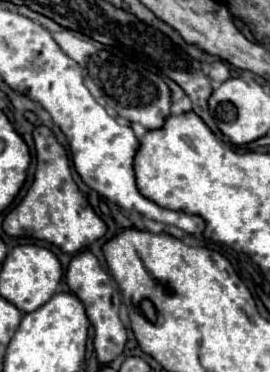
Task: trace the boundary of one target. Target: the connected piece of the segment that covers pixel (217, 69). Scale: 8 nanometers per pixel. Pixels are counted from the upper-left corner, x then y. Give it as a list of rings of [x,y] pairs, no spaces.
[[[218,60],[218,62],[214,62],[212,64],[212,68],[210,68],[210,72],[208,72],[208,76],[210,76],[210,80],[214,80],[214,82],[224,82],[224,80],[228,80],[230,78],[230,68],[222,62],[222,60]]]

